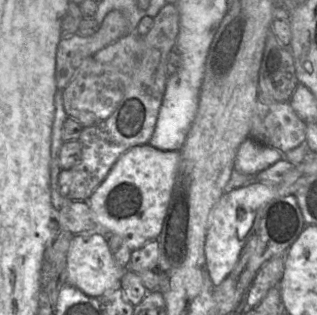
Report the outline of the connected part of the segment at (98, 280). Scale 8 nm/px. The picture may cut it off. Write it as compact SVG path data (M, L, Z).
M95 230L72 237L66 266L66 282L80 289L85 294L100 298L105 293L120 286L120 281L127 269L115 260L109 247L107 235L102 230Z

